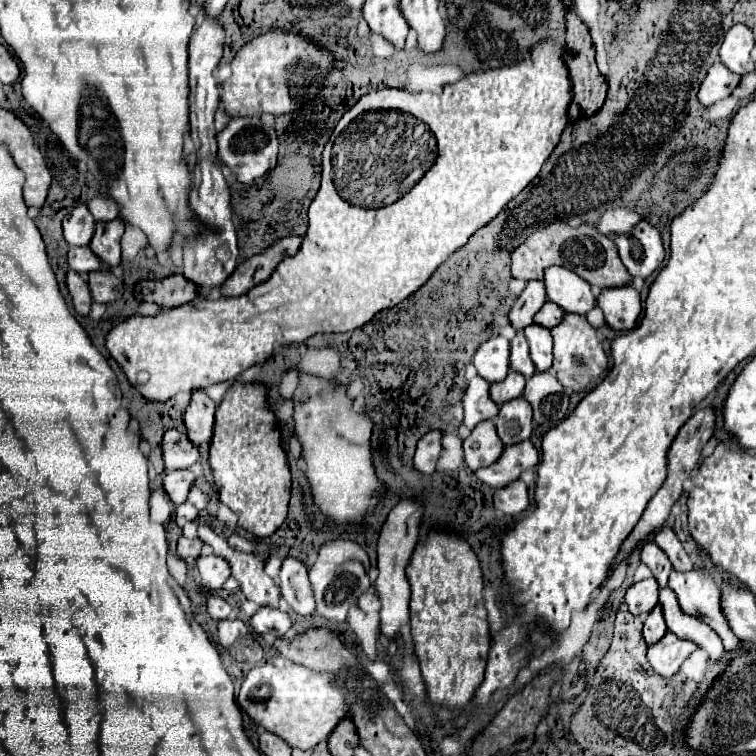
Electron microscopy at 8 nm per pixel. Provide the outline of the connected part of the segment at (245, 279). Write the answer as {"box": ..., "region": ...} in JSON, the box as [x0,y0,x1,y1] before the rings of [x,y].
{"box":[220,235,302,297],"region":[[[292,235],[292,237],[278,239],[272,247],[264,249],[260,255],[254,255],[254,257],[246,259],[244,263],[240,263],[236,267],[236,271],[224,281],[224,285],[220,287],[220,293],[224,297],[244,295],[252,287],[256,287],[262,281],[266,281],[274,273],[278,263],[284,257],[294,255],[300,249],[300,245],[302,245],[302,237],[294,237]]]}

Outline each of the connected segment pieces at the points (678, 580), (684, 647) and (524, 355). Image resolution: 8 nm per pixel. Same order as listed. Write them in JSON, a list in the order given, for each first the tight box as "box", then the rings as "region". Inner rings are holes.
[{"box":[668,571,738,651],"region":[[[672,571],[668,587],[676,593],[684,613],[706,621],[724,641],[724,647],[728,651],[738,651],[738,639],[728,627],[726,617],[720,609],[720,589],[706,571]]]},{"box":[648,631,696,677],"region":[[[668,631],[656,645],[648,647],[648,661],[658,675],[672,677],[696,649],[696,643],[678,639]]]},{"box":[510,333,536,379],"region":[[[516,333],[516,337],[510,343],[510,367],[518,373],[522,373],[526,379],[528,375],[536,373],[536,367],[532,365],[530,353],[528,353],[528,341],[524,337],[524,333]]]}]

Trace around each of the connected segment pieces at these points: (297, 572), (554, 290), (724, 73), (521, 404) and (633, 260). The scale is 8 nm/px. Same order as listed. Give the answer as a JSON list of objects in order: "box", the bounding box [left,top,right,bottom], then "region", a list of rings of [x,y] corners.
[{"box":[280,557,314,615],"region":[[[288,557],[280,569],[280,589],[282,597],[298,615],[314,613],[314,595],[308,581],[308,569],[302,561]]]},{"box":[544,267,596,313],"region":[[[548,267],[544,271],[544,289],[548,301],[568,313],[588,313],[596,305],[590,285],[564,267]]]},{"box":[698,61,740,107],"region":[[[716,61],[708,69],[708,75],[704,77],[704,81],[700,83],[698,101],[704,107],[708,107],[720,99],[726,99],[728,95],[732,95],[732,91],[736,89],[738,83],[740,83],[740,75],[728,71],[720,61]]]},{"box":[496,397,532,445],"region":[[[524,397],[508,401],[500,405],[500,413],[496,417],[498,437],[504,445],[518,443],[530,439],[532,435],[532,407]]]},{"box":[616,221,664,277],"region":[[[640,221],[630,235],[616,237],[620,259],[632,277],[650,277],[664,261],[664,247],[656,227]]]}]

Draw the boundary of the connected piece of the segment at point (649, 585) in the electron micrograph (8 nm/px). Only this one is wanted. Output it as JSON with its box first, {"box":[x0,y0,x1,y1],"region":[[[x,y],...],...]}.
{"box":[626,577,658,615],"region":[[[654,577],[634,583],[626,591],[626,605],[632,615],[646,615],[650,613],[658,603],[658,583]]]}

